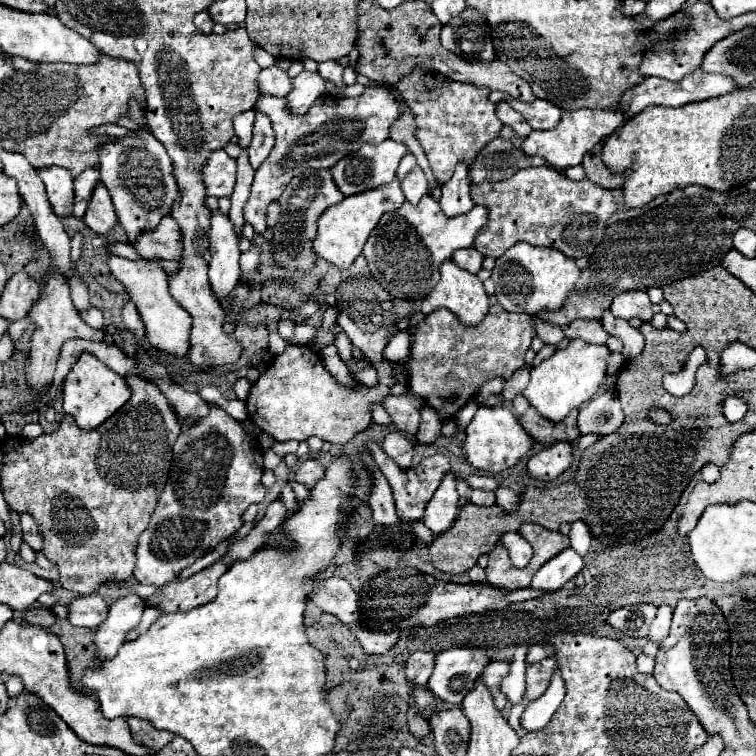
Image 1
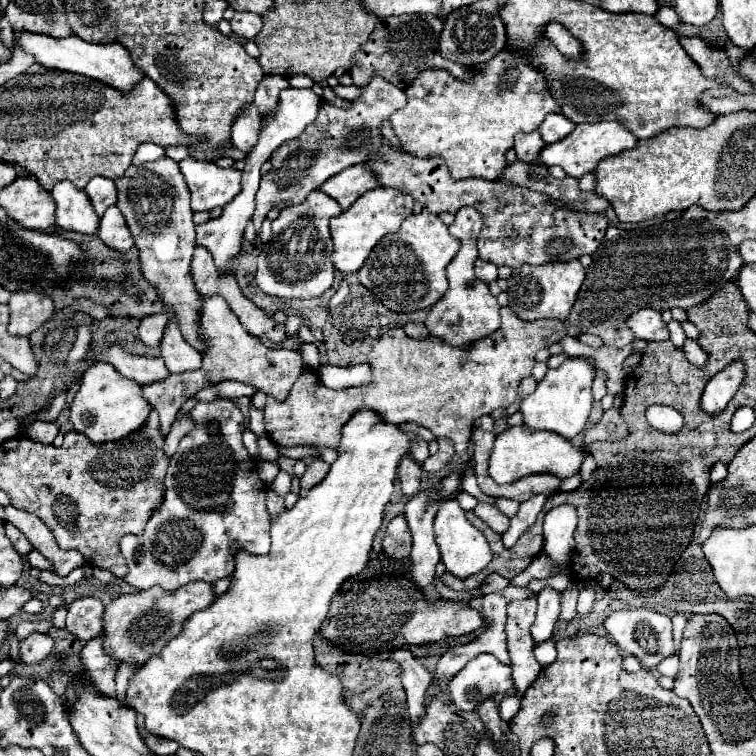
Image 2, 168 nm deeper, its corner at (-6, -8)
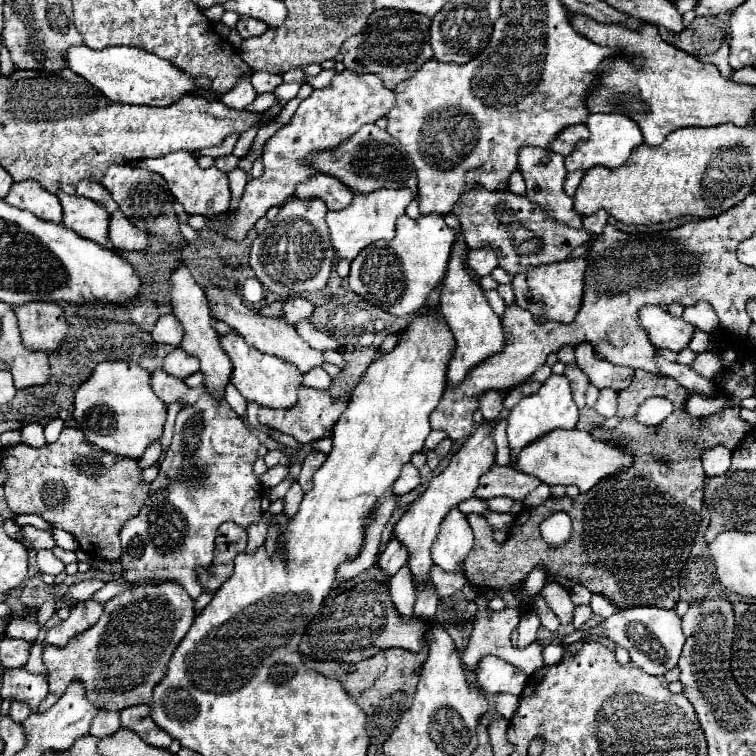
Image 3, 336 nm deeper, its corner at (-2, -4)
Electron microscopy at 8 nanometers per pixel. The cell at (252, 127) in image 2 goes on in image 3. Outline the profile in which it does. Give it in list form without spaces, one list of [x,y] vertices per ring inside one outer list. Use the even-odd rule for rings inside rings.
[[[249,73],[249,75],[241,75],[241,81],[237,81],[229,93],[221,95],[221,101],[233,109],[245,109],[247,105],[253,103],[255,97],[257,97],[257,93],[253,91],[251,73]]]

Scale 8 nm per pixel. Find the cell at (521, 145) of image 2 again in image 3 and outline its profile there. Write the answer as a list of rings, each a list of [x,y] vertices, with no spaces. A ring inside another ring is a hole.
[[[525,147],[521,149],[521,159],[519,159],[519,169],[521,169],[521,175],[527,183],[527,199],[531,203],[537,203],[539,207],[543,207],[543,211],[547,215],[553,215],[553,219],[569,225],[569,227],[577,227],[581,229],[581,221],[583,217],[579,213],[573,211],[573,199],[569,195],[565,195],[563,191],[563,181],[565,181],[565,175],[567,175],[567,169],[563,165],[563,157],[561,155],[549,155],[549,151],[541,151],[537,147]],[[543,157],[551,157],[551,161],[547,161],[545,165],[541,163]]]

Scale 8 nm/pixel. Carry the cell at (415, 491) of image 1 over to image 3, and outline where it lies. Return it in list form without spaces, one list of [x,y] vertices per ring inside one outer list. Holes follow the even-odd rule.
[[[409,565],[399,569],[397,575],[391,577],[389,593],[391,593],[391,601],[393,601],[393,607],[397,609],[397,613],[403,619],[409,619],[413,613],[413,603],[415,603],[415,595],[417,595],[413,579],[411,579]]]

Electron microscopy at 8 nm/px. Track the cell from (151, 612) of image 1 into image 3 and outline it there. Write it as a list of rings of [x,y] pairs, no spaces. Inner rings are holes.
[[[101,709],[92,720],[89,733],[95,737],[103,738],[115,733],[120,727],[119,711],[105,711]]]

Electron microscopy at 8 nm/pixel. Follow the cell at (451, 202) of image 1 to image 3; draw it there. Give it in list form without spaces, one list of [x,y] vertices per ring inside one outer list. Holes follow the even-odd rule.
[[[459,235],[451,259],[449,259],[449,269],[445,277],[445,285],[441,291],[441,301],[439,309],[457,341],[457,347],[453,351],[453,359],[449,361],[449,371],[447,371],[447,383],[449,387],[457,387],[459,383],[465,381],[469,371],[477,367],[477,363],[489,359],[491,355],[497,355],[503,351],[503,325],[499,317],[493,313],[491,305],[487,303],[481,287],[467,275],[465,269],[465,257],[467,257],[467,245],[463,241],[463,235]]]

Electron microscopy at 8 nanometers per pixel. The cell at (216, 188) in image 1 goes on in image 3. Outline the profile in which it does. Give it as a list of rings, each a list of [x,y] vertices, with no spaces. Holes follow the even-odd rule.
[[[175,151],[157,159],[141,159],[137,163],[133,163],[133,167],[139,169],[147,169],[153,171],[157,175],[161,175],[167,185],[169,191],[173,193],[173,197],[185,207],[185,211],[189,215],[203,215],[203,217],[213,217],[217,213],[225,213],[229,209],[229,201],[231,201],[231,191],[229,191],[229,179],[223,171],[219,171],[217,167],[209,167],[209,169],[201,169],[197,165],[197,159],[193,153],[187,151]]]

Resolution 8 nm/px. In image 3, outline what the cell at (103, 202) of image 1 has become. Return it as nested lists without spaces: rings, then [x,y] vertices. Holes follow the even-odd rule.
[[[115,211],[111,215],[109,239],[117,251],[145,251],[149,247],[149,233],[133,227],[133,223],[129,223],[121,211]]]

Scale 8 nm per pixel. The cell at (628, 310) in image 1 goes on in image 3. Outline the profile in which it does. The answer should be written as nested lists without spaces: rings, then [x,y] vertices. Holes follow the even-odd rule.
[[[643,307],[639,311],[639,317],[641,317],[645,331],[649,333],[651,343],[657,349],[665,347],[665,349],[679,353],[689,345],[693,333],[695,333],[693,323],[689,323],[681,317],[673,317],[661,307]]]

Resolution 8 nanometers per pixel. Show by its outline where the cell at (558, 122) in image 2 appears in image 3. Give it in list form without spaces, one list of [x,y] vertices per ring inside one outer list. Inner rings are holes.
[[[571,125],[569,129],[563,129],[563,131],[557,135],[557,139],[551,143],[551,149],[553,149],[555,153],[567,157],[567,155],[571,155],[571,153],[575,151],[575,147],[577,147],[581,141],[585,141],[585,139],[589,139],[589,129],[587,129],[585,125]]]

